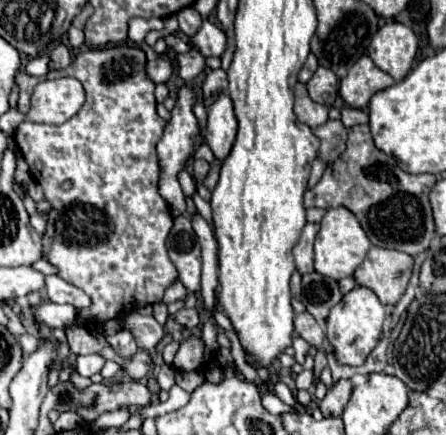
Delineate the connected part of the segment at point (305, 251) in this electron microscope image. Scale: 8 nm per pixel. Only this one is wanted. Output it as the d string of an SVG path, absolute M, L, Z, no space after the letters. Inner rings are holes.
M307 223L307 225L303 227L303 231L301 231L299 243L297 243L295 249L293 249L295 265L297 265L297 271L299 271L301 275L313 273L313 241L315 241L317 229L319 229L317 223Z

